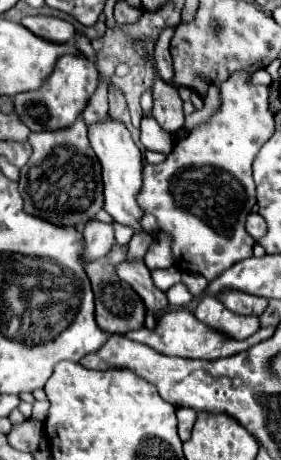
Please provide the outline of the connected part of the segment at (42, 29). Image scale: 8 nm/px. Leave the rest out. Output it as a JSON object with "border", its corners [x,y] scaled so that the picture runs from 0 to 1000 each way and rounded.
{"border":[[[85,37],[78,54],[100,59],[121,76],[192,93],[249,93],[263,85],[263,54],[206,37]]]}

